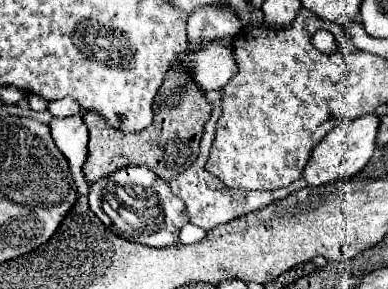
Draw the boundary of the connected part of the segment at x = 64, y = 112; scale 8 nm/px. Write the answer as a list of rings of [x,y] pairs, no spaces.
[[[66,97],[66,99],[56,99],[56,101],[50,101],[48,103],[48,109],[54,117],[68,117],[68,115],[76,115],[80,111],[80,105],[78,101]]]

